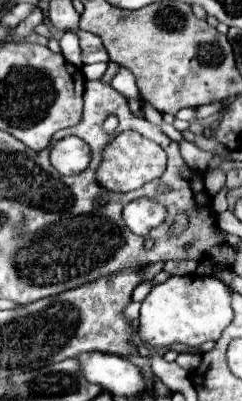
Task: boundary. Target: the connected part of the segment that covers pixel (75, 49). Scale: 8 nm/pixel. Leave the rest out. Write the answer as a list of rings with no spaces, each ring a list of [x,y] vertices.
[[[66,32],[66,34],[60,38],[60,48],[62,48],[62,56],[64,56],[66,62],[70,62],[70,64],[74,64],[74,66],[82,66],[78,36],[74,36],[72,32]]]

